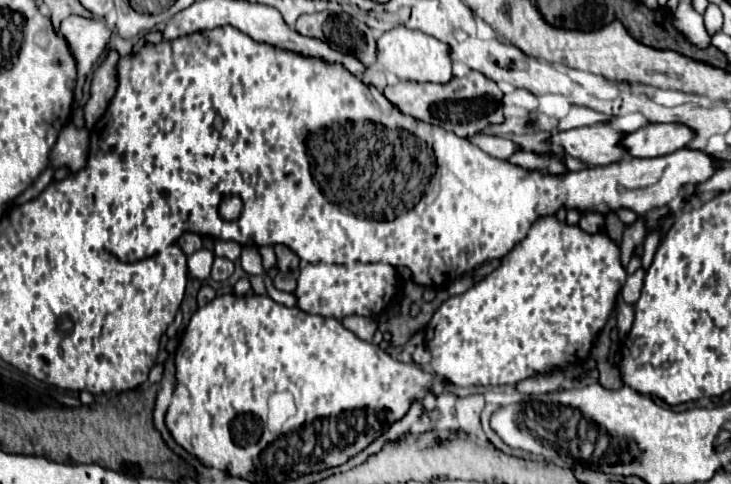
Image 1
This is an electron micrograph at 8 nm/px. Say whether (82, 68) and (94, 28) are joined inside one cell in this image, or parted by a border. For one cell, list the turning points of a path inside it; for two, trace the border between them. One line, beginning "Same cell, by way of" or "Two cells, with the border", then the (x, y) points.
Same cell, by way of (81, 51)

